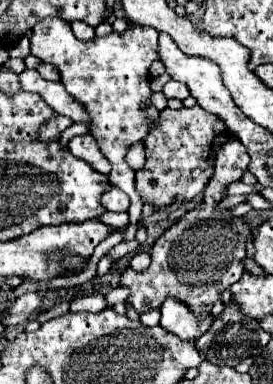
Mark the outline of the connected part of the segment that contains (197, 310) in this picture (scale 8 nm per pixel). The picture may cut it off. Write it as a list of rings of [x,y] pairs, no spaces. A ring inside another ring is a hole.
[[[227,136],[227,140],[219,148],[219,156],[215,160],[215,172],[213,172],[213,178],[209,180],[209,184],[205,188],[203,204],[197,210],[187,212],[179,222],[175,222],[169,230],[165,230],[157,238],[157,242],[155,242],[155,246],[151,250],[151,266],[147,270],[137,272],[131,266],[123,270],[123,274],[119,278],[119,286],[125,286],[129,290],[127,302],[135,308],[137,314],[147,312],[147,310],[157,310],[157,308],[161,308],[161,304],[167,298],[175,298],[175,300],[187,304],[187,308],[191,308],[191,312],[195,316],[207,316],[211,312],[213,304],[217,300],[221,300],[221,294],[235,280],[239,280],[239,276],[245,270],[243,264],[241,264],[241,258],[245,258],[245,240],[247,240],[251,230],[249,230],[249,224],[243,218],[229,216],[227,212],[215,212],[215,206],[217,206],[217,202],[221,198],[225,198],[225,194],[223,194],[225,186],[229,182],[233,182],[233,180],[241,180],[241,174],[247,170],[247,164],[249,164],[249,154],[243,148],[243,144],[237,138]]]

